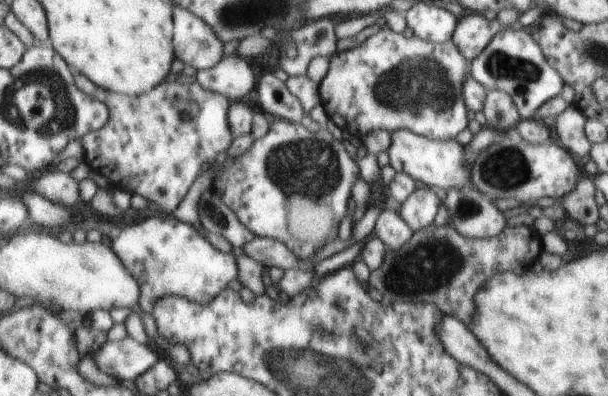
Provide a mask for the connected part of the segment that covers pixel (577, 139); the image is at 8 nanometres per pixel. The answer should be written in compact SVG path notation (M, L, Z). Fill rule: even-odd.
M575 106L565 108L555 119L555 134L559 138L559 144L567 149L573 156L581 161L587 159L590 142L584 135L584 124L586 118Z

